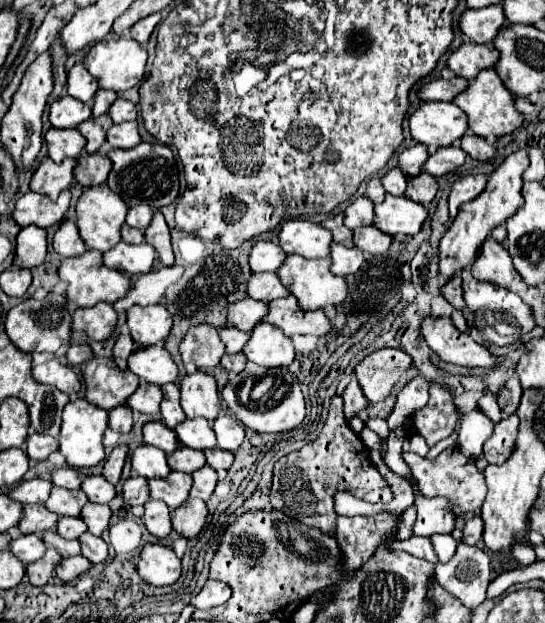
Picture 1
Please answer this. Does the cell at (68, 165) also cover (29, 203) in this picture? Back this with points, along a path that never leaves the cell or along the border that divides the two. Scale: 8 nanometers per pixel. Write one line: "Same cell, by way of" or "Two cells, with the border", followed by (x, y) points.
Two cells, with the border (31, 191), (44, 194), (44, 196), (48, 196), (51, 199), (58, 199), (60, 192), (68, 189)

